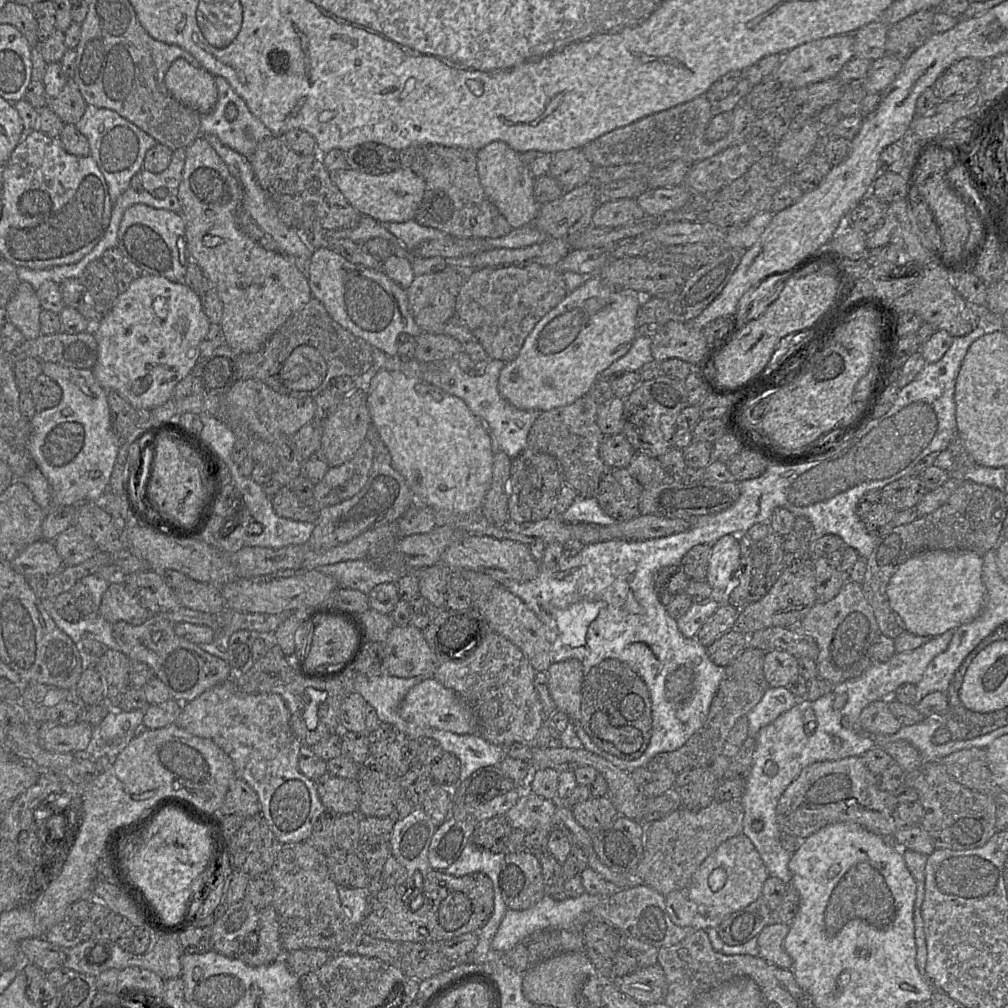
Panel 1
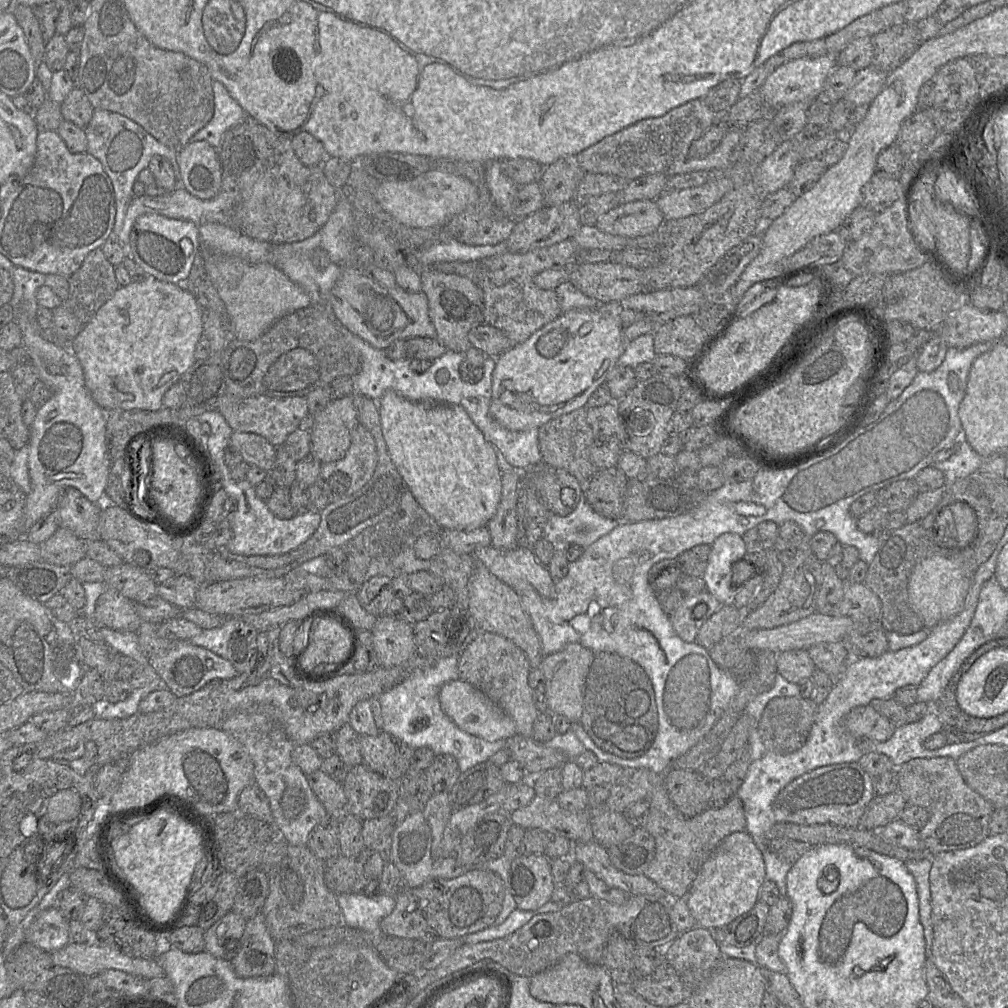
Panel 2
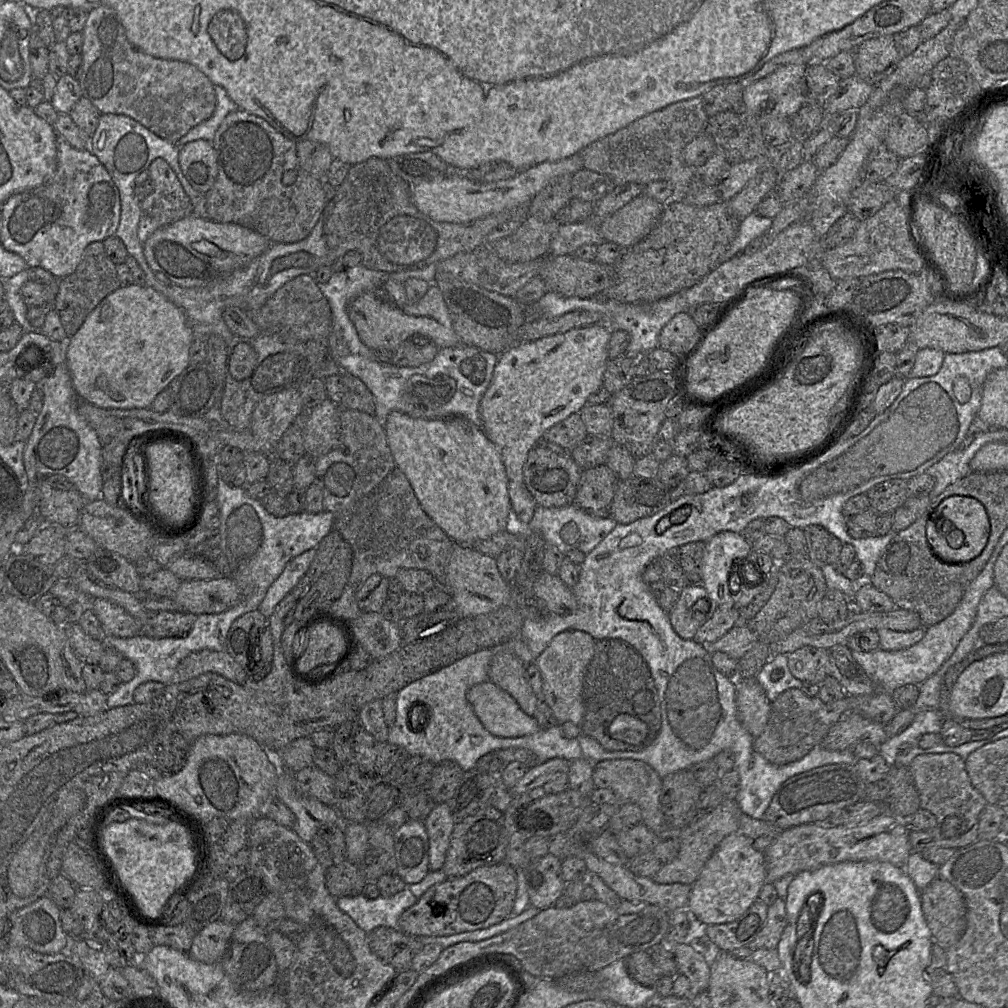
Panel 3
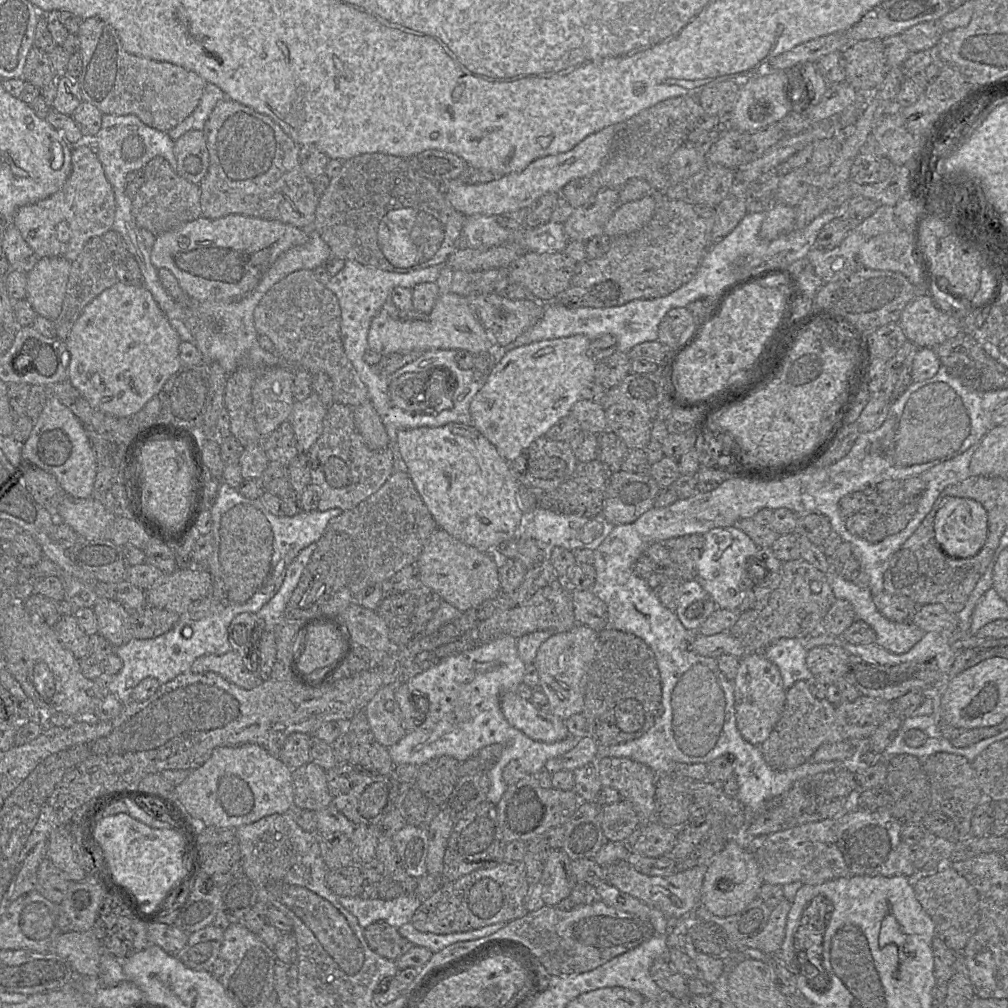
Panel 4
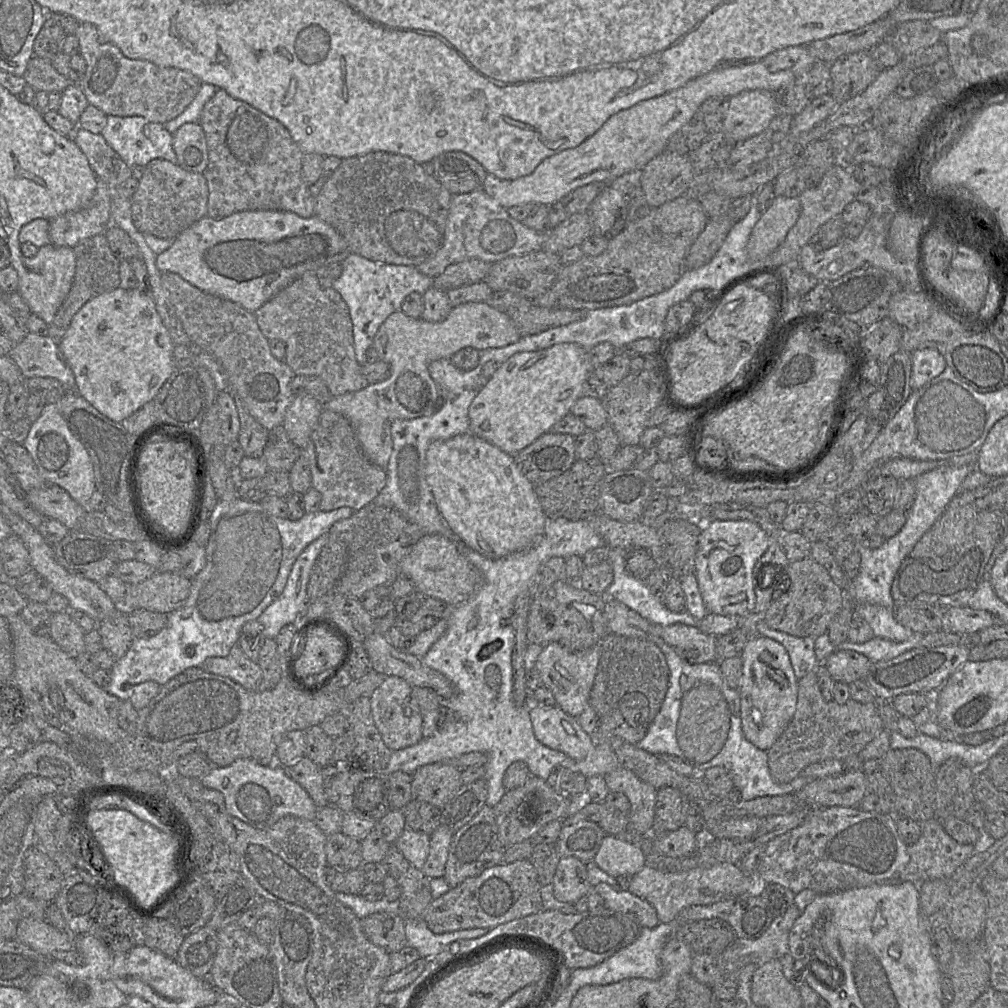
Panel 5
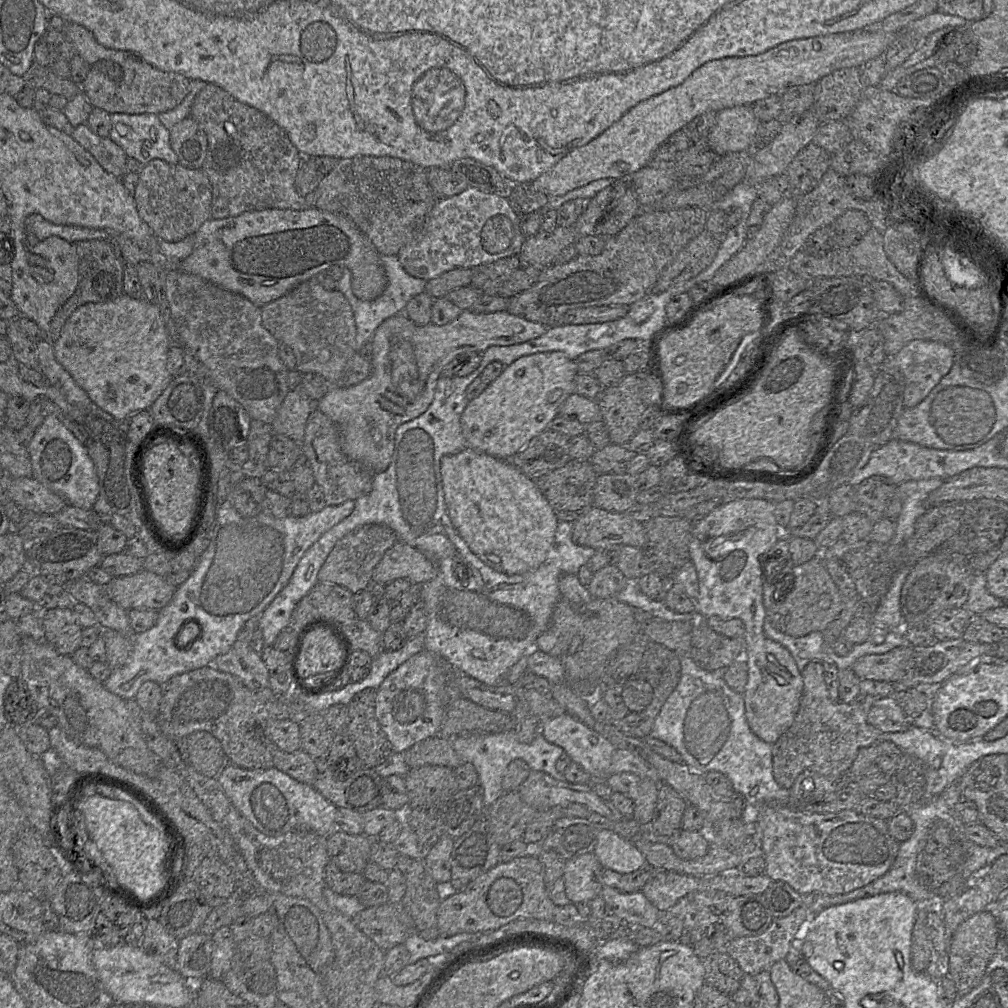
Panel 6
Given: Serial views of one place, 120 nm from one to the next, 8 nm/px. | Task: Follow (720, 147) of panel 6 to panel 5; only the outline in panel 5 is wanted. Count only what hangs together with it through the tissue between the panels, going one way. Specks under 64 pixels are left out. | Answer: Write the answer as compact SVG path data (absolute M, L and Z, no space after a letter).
M745 90L726 99L721 134L738 142L764 132L777 115L774 92Z

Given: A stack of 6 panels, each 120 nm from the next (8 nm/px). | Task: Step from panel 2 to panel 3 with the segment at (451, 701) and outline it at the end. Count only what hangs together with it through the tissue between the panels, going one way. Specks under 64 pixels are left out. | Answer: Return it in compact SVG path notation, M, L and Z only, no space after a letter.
M490 680L471 687L466 697L485 729L494 736L515 738L533 734L540 729L533 716L527 715L508 692Z

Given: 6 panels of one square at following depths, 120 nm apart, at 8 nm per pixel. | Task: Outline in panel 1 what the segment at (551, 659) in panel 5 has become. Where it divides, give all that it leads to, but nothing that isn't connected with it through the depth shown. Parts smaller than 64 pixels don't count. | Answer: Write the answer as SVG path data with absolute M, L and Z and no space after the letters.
M577 659L551 663L547 669L548 690L558 710L564 712L570 720L580 720L581 690L584 680L583 666Z

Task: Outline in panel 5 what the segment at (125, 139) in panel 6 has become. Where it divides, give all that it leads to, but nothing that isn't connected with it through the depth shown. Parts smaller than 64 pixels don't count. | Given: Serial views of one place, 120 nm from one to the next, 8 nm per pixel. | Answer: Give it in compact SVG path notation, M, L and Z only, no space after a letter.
M107 115L107 123L101 135L128 167L145 167L151 160L160 158L178 164L173 149L173 136L163 124L150 122L142 116L119 117Z

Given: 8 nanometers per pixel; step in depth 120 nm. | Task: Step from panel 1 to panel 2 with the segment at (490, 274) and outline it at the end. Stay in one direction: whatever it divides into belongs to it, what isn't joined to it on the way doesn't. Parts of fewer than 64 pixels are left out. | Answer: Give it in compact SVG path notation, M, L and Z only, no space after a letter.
M517 277L502 286L483 286L485 324L501 330L513 342L513 345L524 342L562 313L556 292L539 288L534 283L533 277Z

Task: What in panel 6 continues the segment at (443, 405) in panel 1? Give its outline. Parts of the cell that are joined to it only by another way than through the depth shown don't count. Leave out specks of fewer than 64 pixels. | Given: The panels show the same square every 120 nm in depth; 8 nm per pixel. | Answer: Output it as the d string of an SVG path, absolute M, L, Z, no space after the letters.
M469 448L441 459L444 501L452 525L471 551L496 571L513 575L537 568L563 532L534 480L511 464Z

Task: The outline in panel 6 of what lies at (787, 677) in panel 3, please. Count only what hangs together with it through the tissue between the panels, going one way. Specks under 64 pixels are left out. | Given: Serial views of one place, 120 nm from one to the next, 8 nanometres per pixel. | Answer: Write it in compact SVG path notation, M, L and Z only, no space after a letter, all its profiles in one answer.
M766 617L763 632L767 638L788 650L800 672L810 662L821 662L825 659L825 644L821 632L813 632L803 637L791 637L774 629Z

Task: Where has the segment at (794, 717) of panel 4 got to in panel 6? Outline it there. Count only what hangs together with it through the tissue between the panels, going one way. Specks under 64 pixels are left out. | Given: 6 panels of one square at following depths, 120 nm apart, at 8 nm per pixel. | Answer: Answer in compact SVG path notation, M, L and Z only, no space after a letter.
M810 662L800 672L803 681L803 691L799 709L790 727L772 745L772 769L776 783L785 789L790 789L800 773L806 770L823 776L839 776L849 770L858 752L865 747L879 742L881 732L870 725L860 700L852 703L833 701L828 693L823 677L821 662Z

